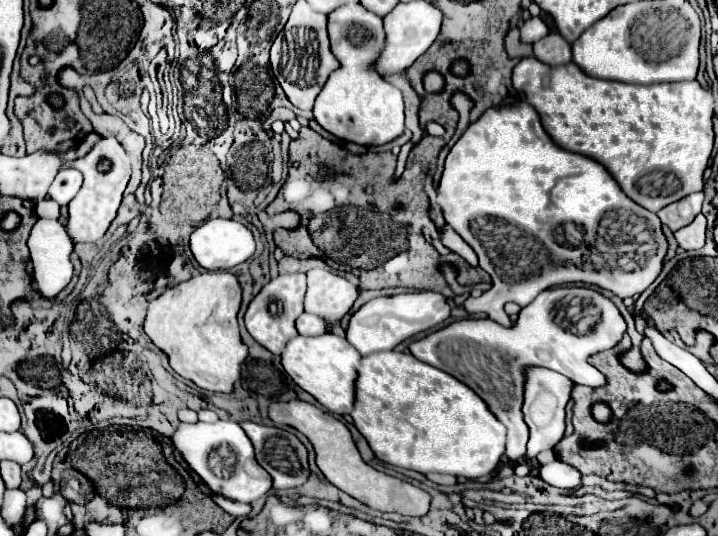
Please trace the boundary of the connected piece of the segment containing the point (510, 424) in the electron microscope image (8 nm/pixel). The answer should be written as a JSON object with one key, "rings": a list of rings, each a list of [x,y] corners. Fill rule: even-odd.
{"rings":[[[576,286],[550,288],[550,290],[540,292],[536,296],[536,300],[530,302],[522,310],[519,305],[513,302],[506,303],[504,310],[511,319],[516,319],[516,322],[508,328],[490,320],[490,318],[458,320],[458,322],[454,322],[454,324],[450,324],[450,326],[446,326],[438,332],[428,334],[422,340],[412,342],[410,352],[418,360],[422,360],[422,362],[426,362],[426,364],[430,364],[438,370],[444,370],[444,372],[452,374],[454,378],[458,378],[460,382],[464,382],[466,386],[470,386],[486,402],[488,410],[506,426],[506,430],[508,430],[508,436],[506,436],[506,456],[508,456],[508,460],[510,462],[524,462],[524,452],[526,452],[528,442],[528,426],[522,418],[522,388],[524,388],[526,366],[550,368],[554,372],[570,376],[570,380],[574,384],[584,384],[584,386],[590,386],[590,388],[604,386],[606,384],[604,374],[600,370],[596,370],[594,366],[590,366],[588,358],[596,352],[614,348],[626,332],[626,322],[624,322],[620,310],[616,308],[616,304],[610,298],[606,298],[604,294],[600,294],[596,290],[576,288]],[[566,296],[590,298],[594,302],[594,306],[598,306],[600,312],[602,312],[600,326],[596,326],[592,332],[581,335],[564,330],[556,324],[554,316],[552,316],[554,304],[560,298],[566,298]],[[476,352],[496,354],[496,362],[502,362],[502,382],[506,382],[506,386],[502,386],[502,394],[486,394],[486,386],[478,386],[478,374],[470,374],[470,366],[466,366],[466,362],[470,362],[472,354],[476,354]]]}

